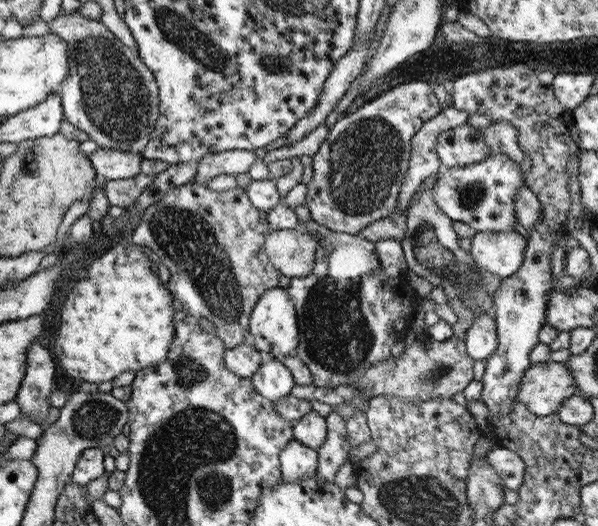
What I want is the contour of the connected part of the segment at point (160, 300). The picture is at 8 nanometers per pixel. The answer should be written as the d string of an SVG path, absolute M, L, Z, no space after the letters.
M118 244L94 259L88 265L88 276L77 280L62 301L58 335L51 354L55 367L72 379L100 384L113 380L122 371L137 372L164 361L173 338L175 312L170 306L172 296L166 293L164 285L151 271L151 261L140 246Z

